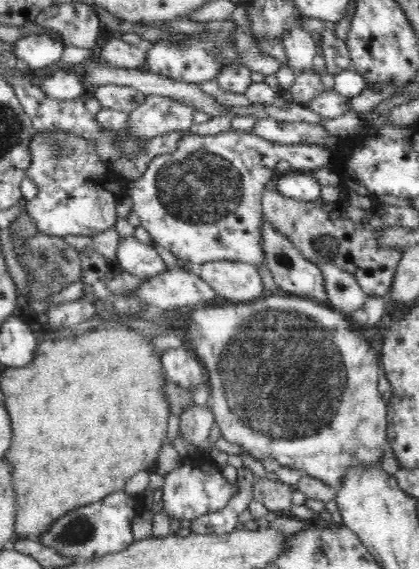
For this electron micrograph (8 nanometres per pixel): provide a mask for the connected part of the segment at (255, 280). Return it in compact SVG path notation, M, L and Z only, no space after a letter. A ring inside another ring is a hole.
M213 261L197 267L200 277L228 302L249 302L265 295L257 267L241 261Z

